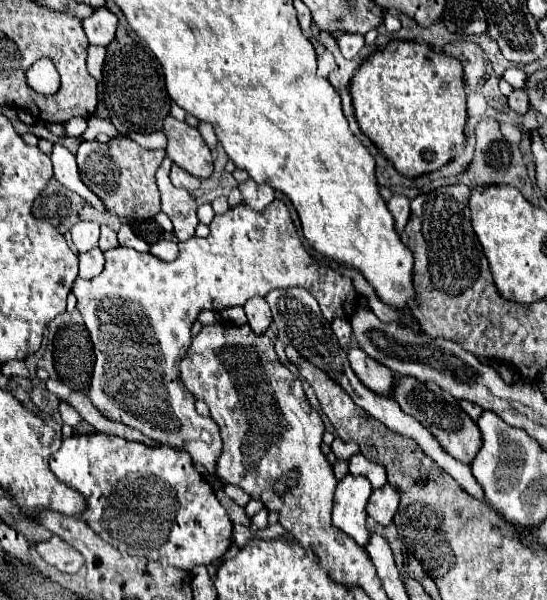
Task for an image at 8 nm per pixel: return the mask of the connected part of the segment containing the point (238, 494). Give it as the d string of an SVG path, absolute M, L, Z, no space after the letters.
M225 485L225 493L227 493L227 497L231 497L239 507L245 507L247 501L251 499L243 489L239 489L239 487L235 487L235 485Z

